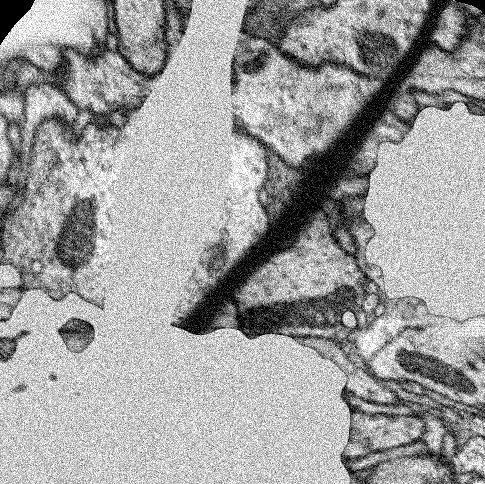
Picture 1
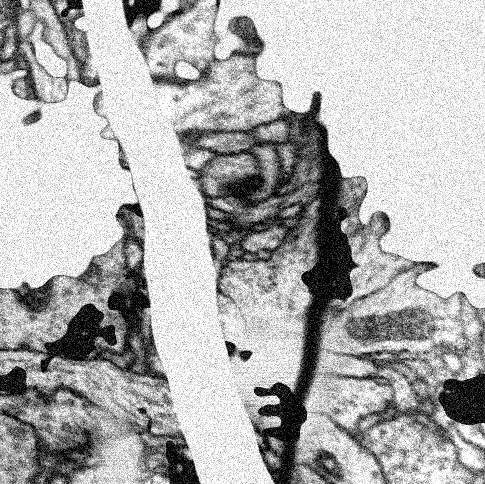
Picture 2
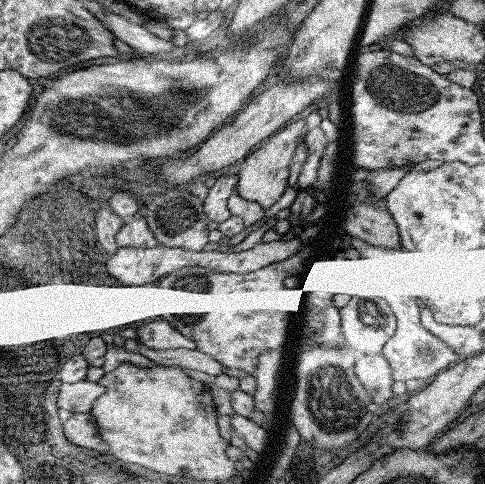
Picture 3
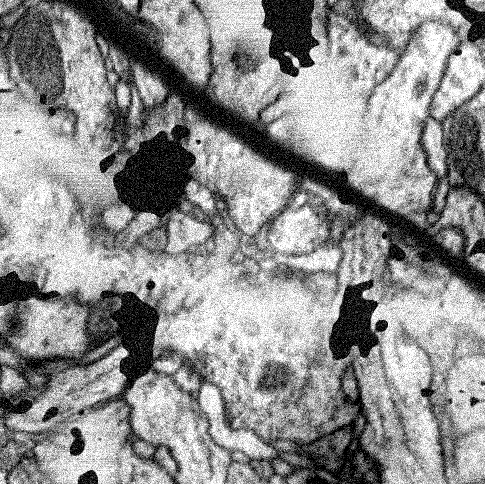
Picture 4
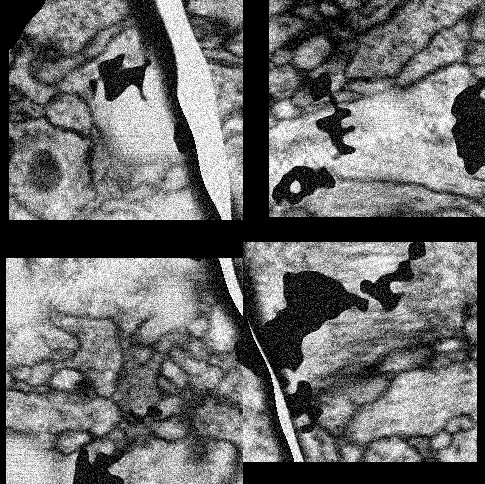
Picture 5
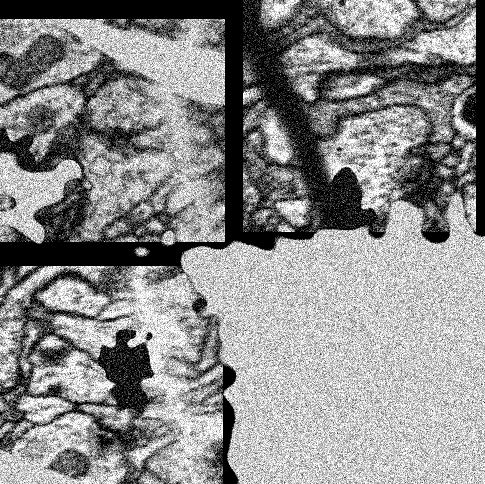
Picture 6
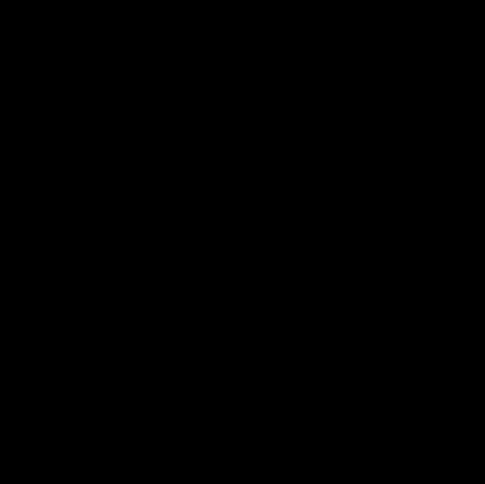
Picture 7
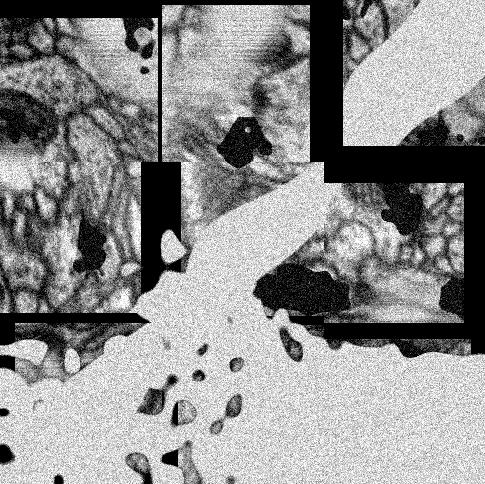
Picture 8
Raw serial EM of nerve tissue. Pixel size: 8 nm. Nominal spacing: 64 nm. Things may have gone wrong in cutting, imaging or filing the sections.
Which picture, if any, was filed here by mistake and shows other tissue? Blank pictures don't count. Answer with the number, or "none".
3

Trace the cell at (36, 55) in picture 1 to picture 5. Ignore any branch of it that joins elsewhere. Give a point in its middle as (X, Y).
(458, 423)

